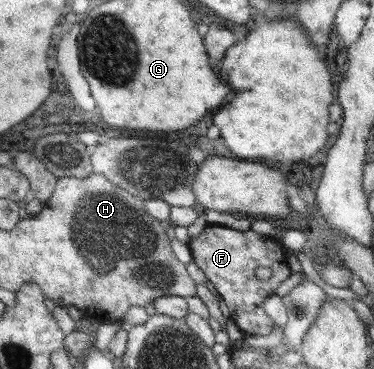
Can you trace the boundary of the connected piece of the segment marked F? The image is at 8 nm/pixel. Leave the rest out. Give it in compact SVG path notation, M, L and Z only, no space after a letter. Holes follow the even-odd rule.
M210 224L188 245L193 262L206 274L206 279L224 299L231 311L230 318L240 331L244 335L269 335L275 325L266 315L264 303L270 296L276 294L282 282L292 274L286 264L288 260L286 252L280 248L274 237L259 234L251 228L239 231L219 224ZM262 267L270 268L273 272L268 280L259 280L256 276L256 269Z

